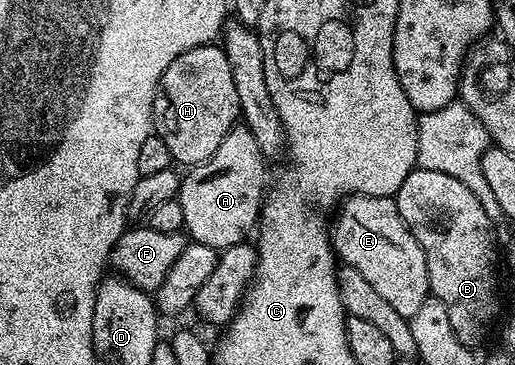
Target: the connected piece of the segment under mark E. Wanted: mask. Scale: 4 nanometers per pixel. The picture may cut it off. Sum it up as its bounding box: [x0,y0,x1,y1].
[329,194,431,320]

